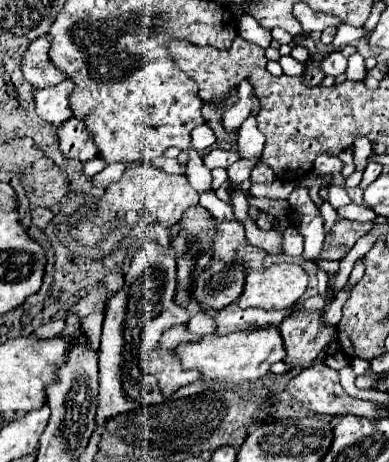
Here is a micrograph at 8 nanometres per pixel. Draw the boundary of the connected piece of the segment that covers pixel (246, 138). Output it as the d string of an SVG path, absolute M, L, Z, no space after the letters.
M254 100L254 110L250 114L250 118L242 124L240 132L238 132L238 144L236 144L236 152L242 160L250 160L250 162L260 162L262 158L262 150L264 150L264 134L258 132L256 128L256 112L258 112L258 100Z

